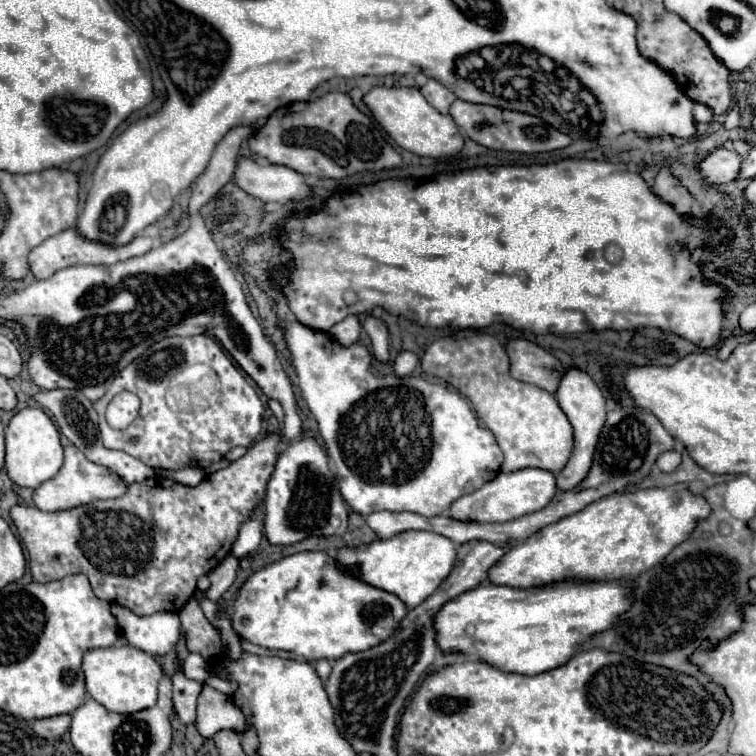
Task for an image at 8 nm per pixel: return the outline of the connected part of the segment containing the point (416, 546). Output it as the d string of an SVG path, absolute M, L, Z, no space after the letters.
M403 531L389 539L373 539L365 549L341 547L337 553L337 563L345 571L355 571L355 575L383 591L397 595L409 609L425 601L449 575L457 559L457 545L447 537L431 531Z

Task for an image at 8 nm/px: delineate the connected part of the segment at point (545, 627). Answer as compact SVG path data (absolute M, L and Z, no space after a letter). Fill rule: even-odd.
M561 581L531 589L481 585L477 591L465 591L461 599L445 603L433 615L437 619L437 645L441 651L475 655L501 671L537 675L563 665L581 641L609 629L617 615L629 609L627 595L629 589L621 581Z

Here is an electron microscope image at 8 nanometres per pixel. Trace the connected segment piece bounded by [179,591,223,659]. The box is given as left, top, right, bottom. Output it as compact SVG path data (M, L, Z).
M199 591L185 603L185 607L179 611L179 619L183 625L187 649L203 655L203 659L213 659L219 657L223 647L221 647L221 637L215 631L215 627L205 619L201 605L199 605Z

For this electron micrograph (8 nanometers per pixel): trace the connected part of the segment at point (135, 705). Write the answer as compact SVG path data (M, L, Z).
M131 645L87 651L83 657L83 673L87 693L113 713L137 713L153 707L157 701L157 685L163 677L161 665L149 653Z

